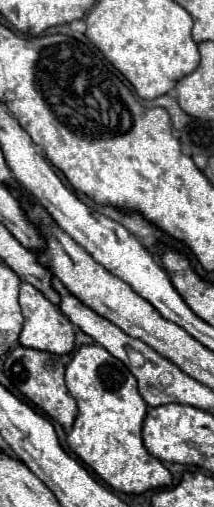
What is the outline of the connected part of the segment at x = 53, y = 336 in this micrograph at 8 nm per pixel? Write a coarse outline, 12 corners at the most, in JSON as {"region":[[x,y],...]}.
{"region":[[30,283],[20,287],[22,347],[66,355],[74,327]]}

